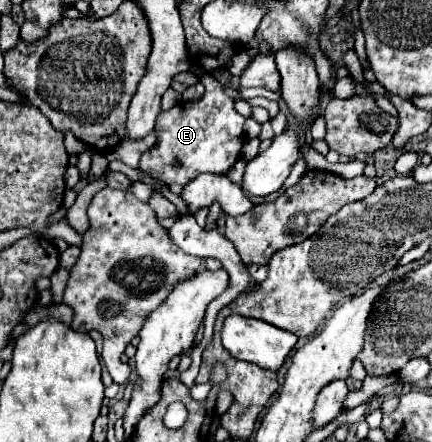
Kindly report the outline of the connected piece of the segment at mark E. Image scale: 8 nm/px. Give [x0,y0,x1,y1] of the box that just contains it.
[141,73,243,185]

